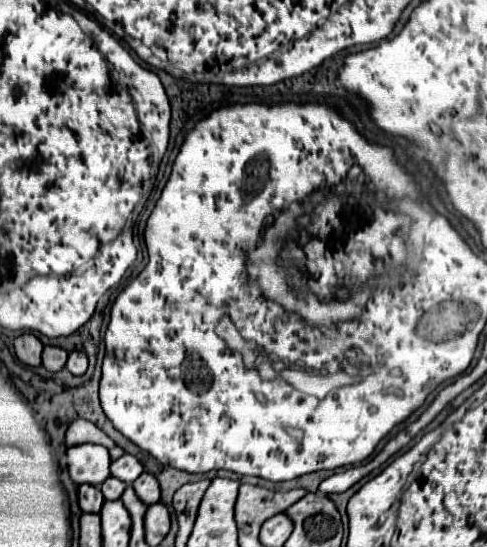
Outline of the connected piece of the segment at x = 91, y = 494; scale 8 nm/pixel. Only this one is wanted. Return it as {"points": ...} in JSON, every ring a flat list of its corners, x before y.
{"points":[[82,484,78,486,78,504,82,512,100,512,104,504,104,496,98,486,92,484]]}

